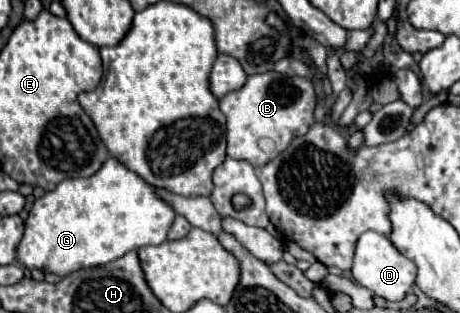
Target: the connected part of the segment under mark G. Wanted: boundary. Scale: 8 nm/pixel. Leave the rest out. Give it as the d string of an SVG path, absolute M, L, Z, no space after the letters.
M109 157L95 175L87 179L61 181L53 191L45 193L33 203L33 209L29 211L29 217L25 221L23 239L17 247L17 259L27 269L41 269L45 273L65 277L85 267L97 267L115 261L127 251L163 243L167 239L175 215L175 209L155 193L153 185L149 185L137 173L129 171L115 157Z

